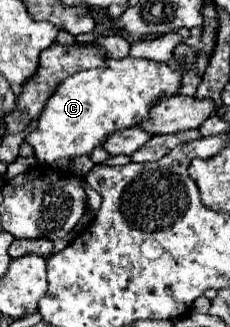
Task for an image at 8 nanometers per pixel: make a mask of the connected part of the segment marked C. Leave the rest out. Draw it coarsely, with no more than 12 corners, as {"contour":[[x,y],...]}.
{"contour":[[108,58],[60,82],[24,140],[86,156],[174,96],[164,62]]}

